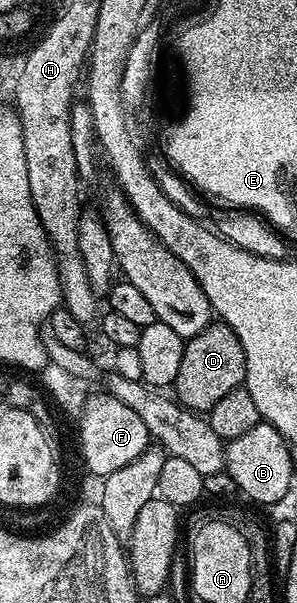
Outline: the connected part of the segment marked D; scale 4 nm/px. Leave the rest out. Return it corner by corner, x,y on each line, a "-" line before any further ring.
211,321
196,337
185,340
184,358
180,360
180,373
172,388
177,402
187,410
208,413
212,405
224,393
232,393
246,381
246,358
240,337
228,324

